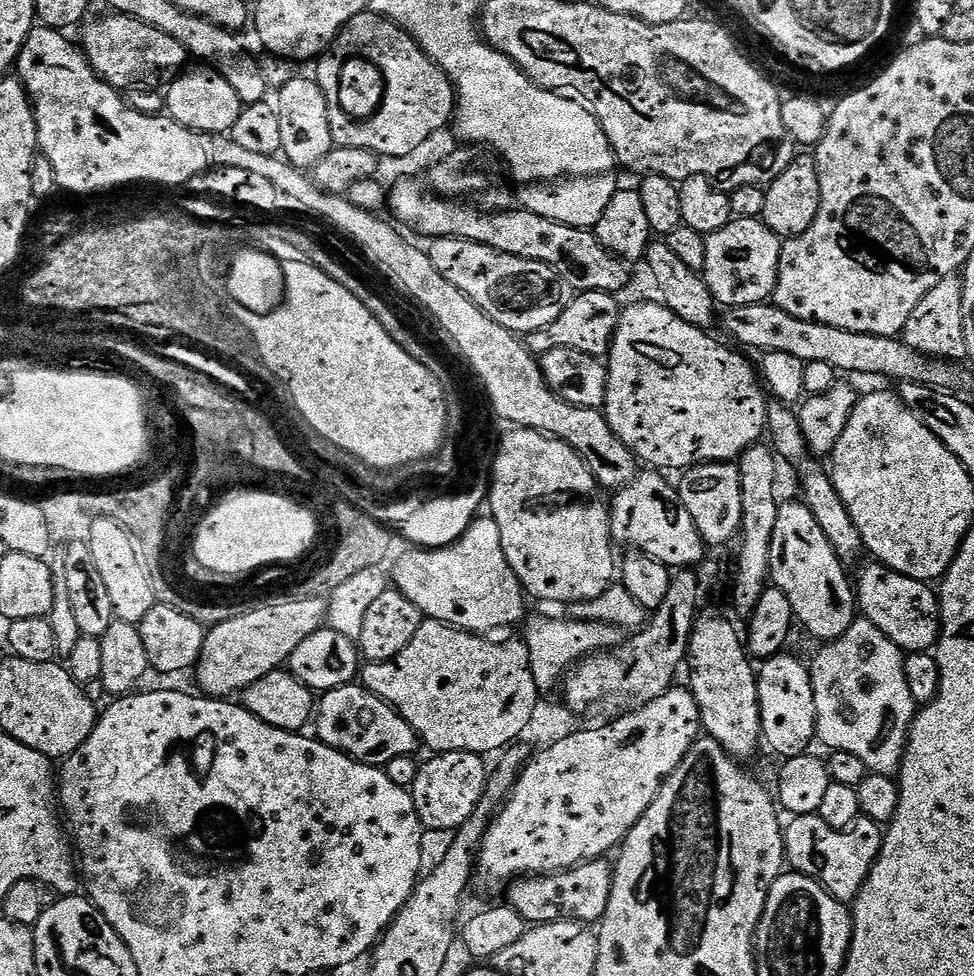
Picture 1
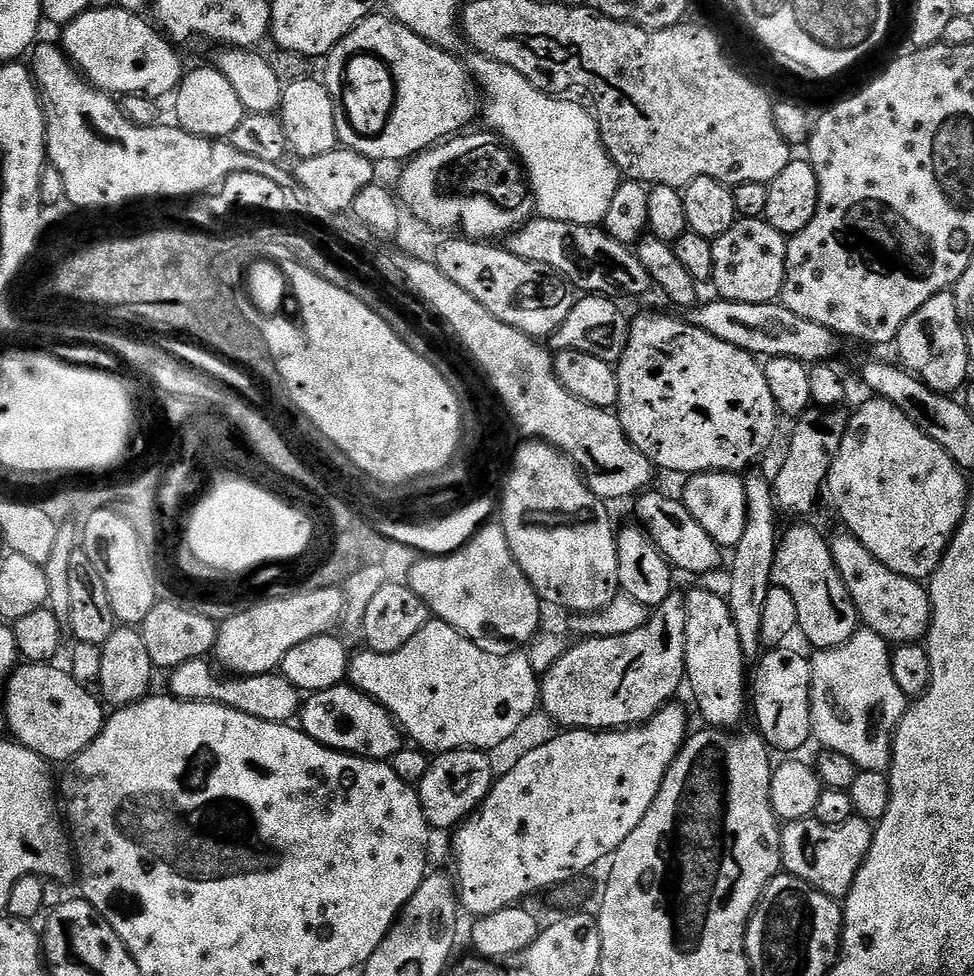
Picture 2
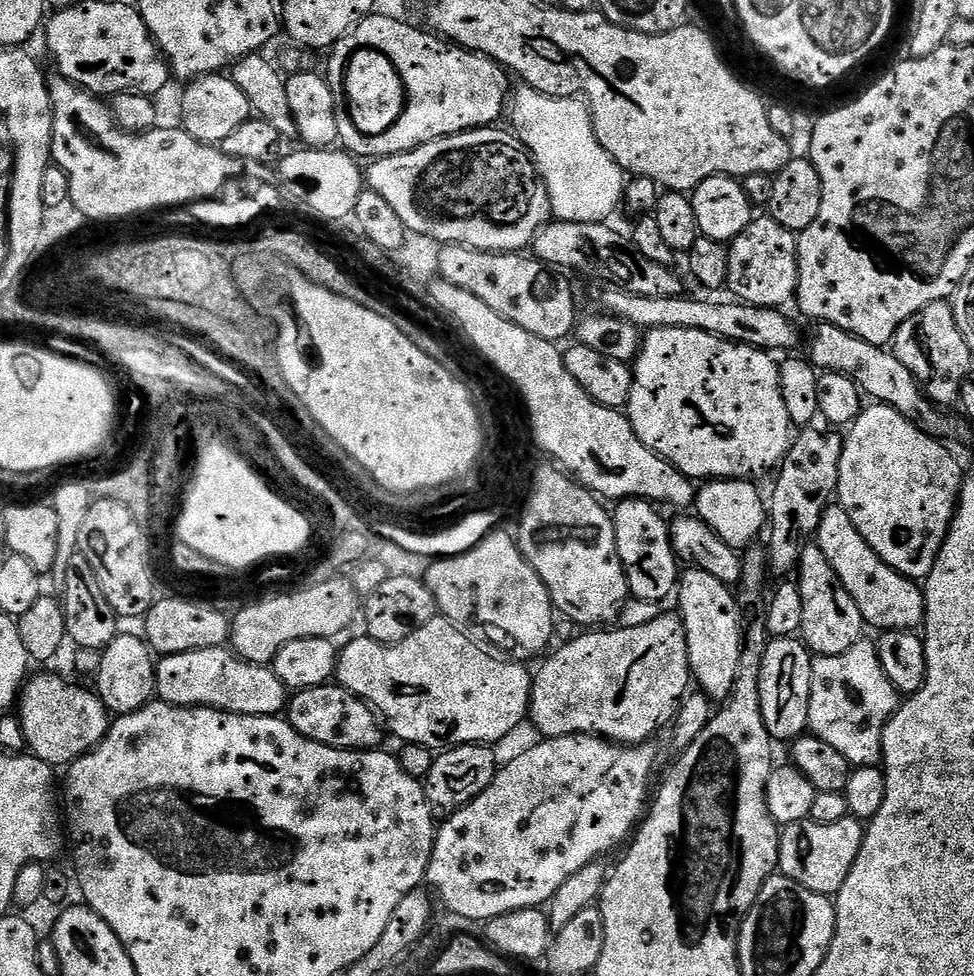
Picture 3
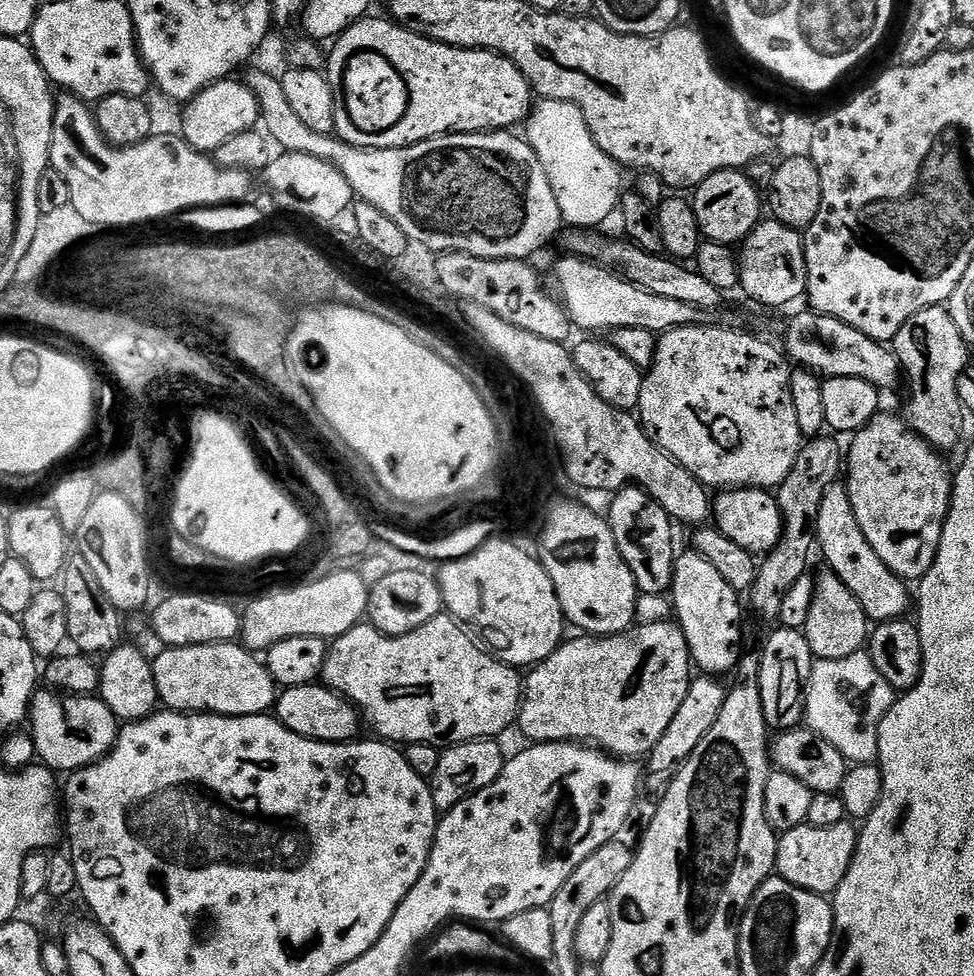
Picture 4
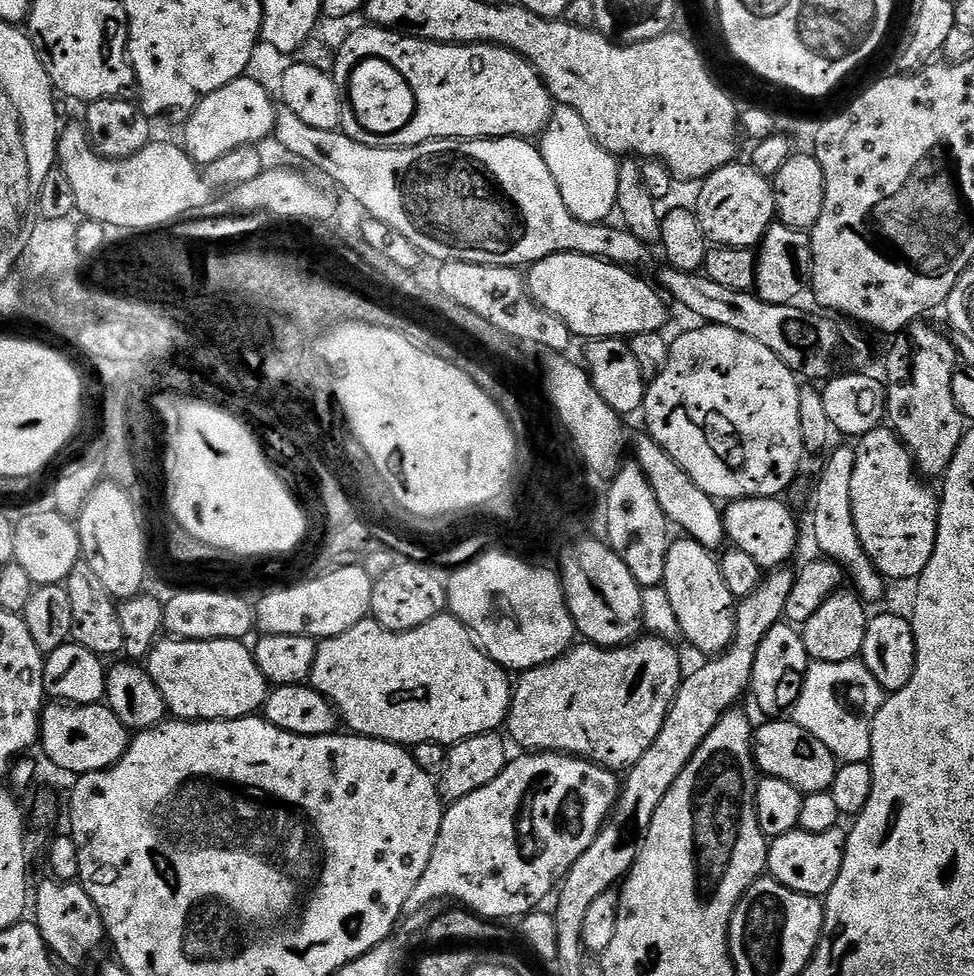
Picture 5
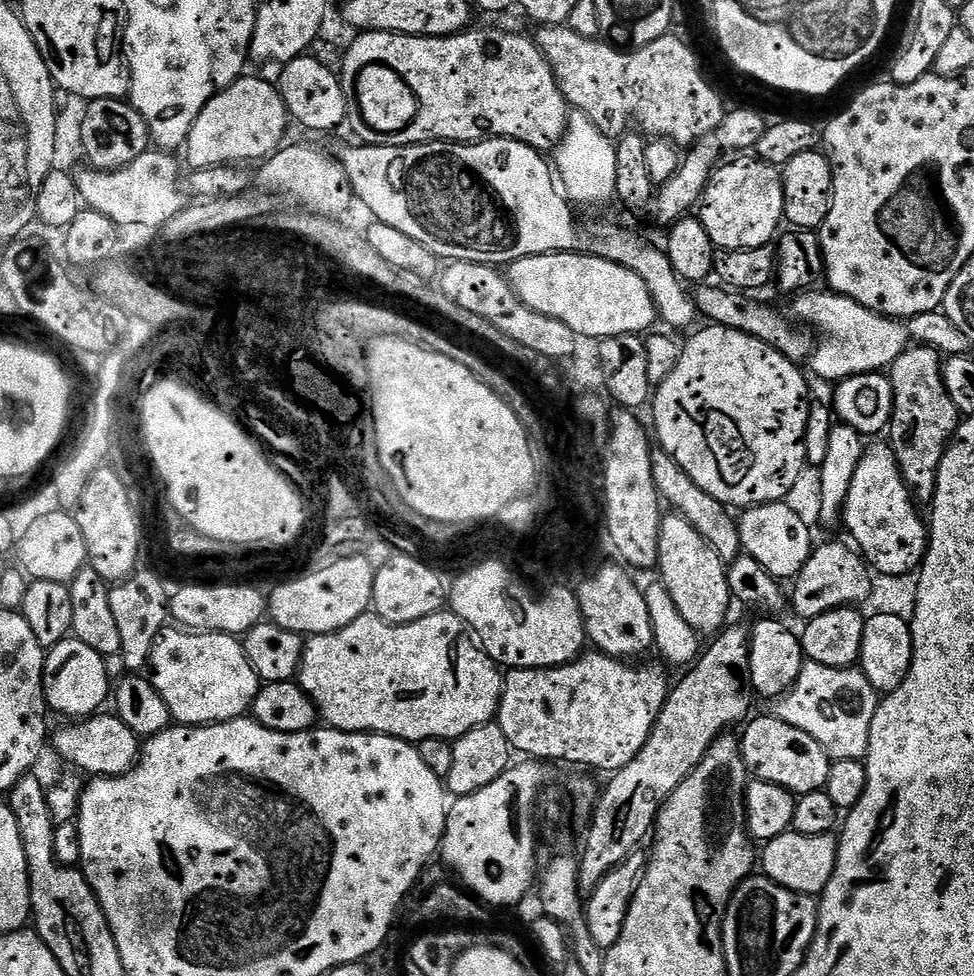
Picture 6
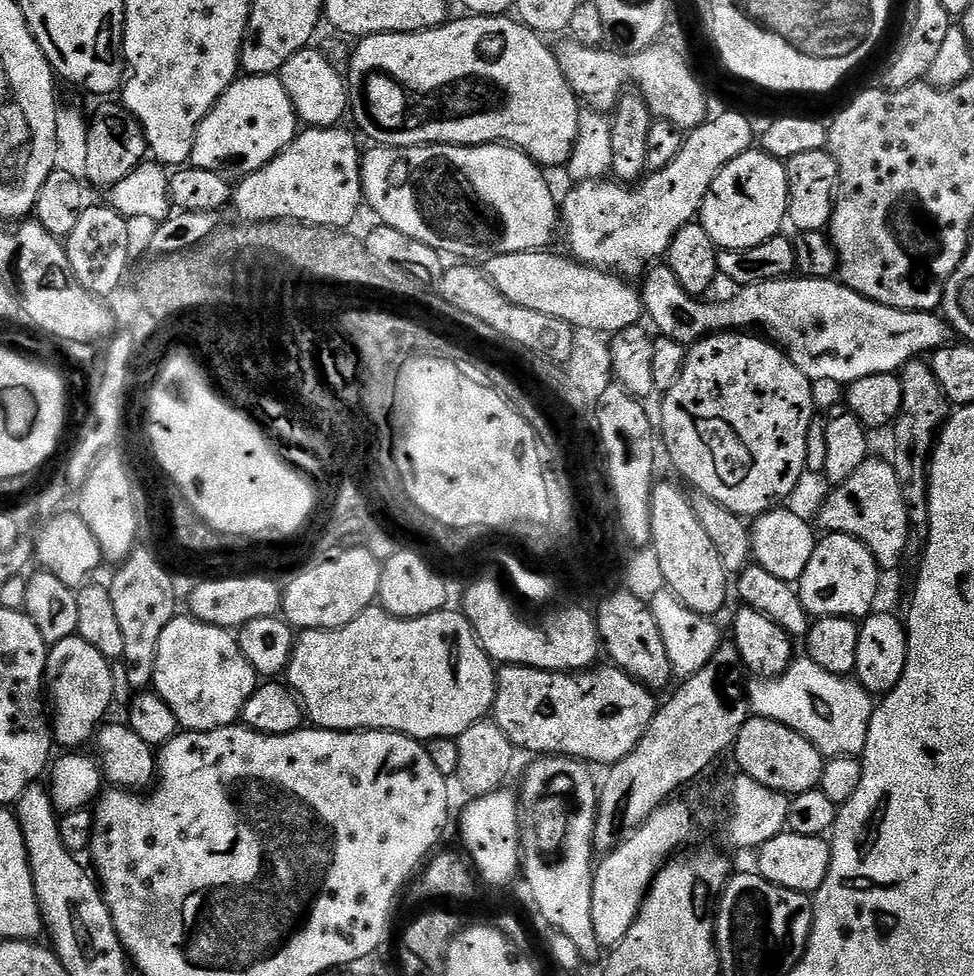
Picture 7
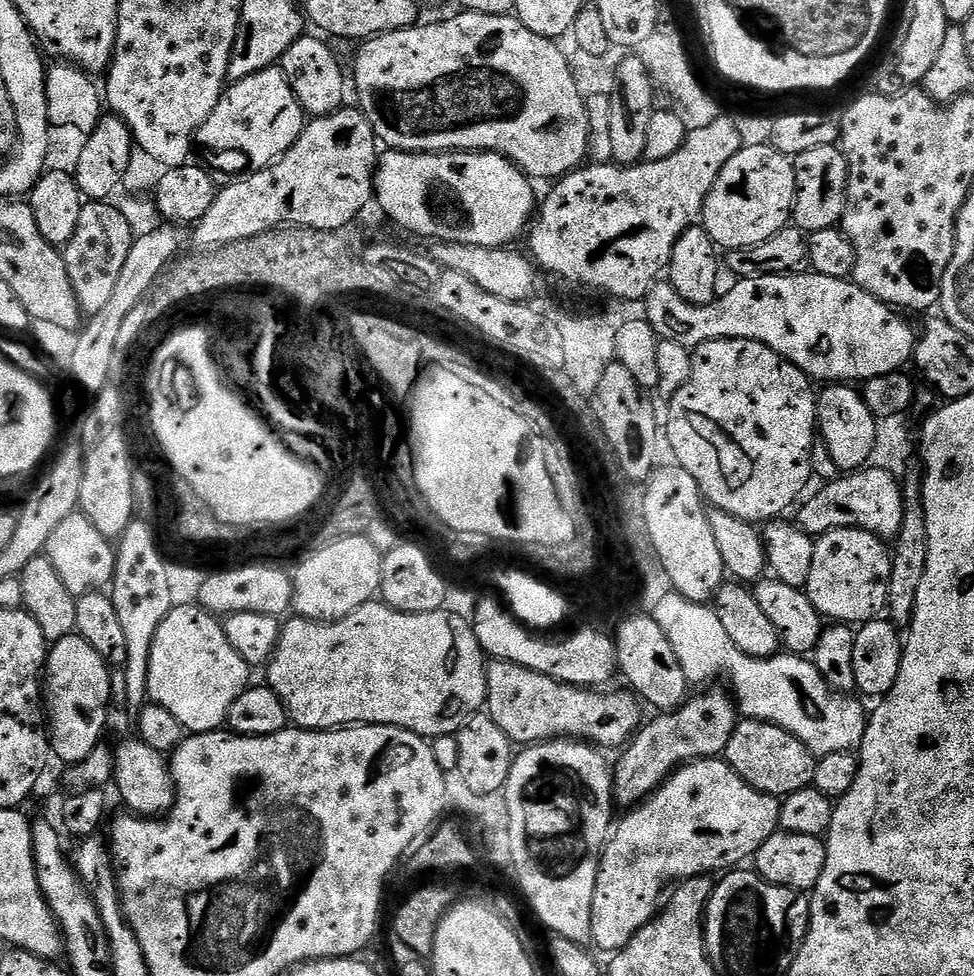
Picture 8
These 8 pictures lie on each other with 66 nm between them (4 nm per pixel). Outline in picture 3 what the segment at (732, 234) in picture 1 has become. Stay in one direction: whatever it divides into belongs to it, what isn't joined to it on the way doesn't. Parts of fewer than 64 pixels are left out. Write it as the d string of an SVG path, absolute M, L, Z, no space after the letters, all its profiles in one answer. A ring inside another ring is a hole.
M767 214L757 215L727 245L728 283L727 291L732 291L737 301L752 304L755 308L783 309L784 304L793 303L798 286L797 233L786 230Z

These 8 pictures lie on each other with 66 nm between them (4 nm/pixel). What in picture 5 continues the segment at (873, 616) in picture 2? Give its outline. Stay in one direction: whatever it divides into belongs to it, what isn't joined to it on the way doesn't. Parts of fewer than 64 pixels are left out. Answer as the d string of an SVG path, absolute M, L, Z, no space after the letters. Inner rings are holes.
M844 442L841 448L835 448L833 447L827 453L828 461L825 462L824 469L820 472L820 481L817 482L816 489L812 492L812 536L816 539L817 546L824 551L821 553L827 559L840 565L850 584L852 580L851 587L861 600L865 602L880 600L884 596L886 578L876 568L873 560L868 557L858 538L850 502L850 478L854 478L856 450L848 442Z

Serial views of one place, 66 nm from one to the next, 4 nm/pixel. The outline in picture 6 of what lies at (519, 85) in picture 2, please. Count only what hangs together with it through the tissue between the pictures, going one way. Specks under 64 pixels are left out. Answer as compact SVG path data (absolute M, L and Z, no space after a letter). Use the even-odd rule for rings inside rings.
M569 111L568 129L565 130L564 136L554 149L555 156L554 168L558 173L559 183L562 185L562 191L565 197L573 205L604 204L608 199L613 199L616 196L616 174L614 167L616 145L609 137L602 134L602 130L598 130L598 126L594 126L594 122L590 122L590 118L586 118L584 112Z

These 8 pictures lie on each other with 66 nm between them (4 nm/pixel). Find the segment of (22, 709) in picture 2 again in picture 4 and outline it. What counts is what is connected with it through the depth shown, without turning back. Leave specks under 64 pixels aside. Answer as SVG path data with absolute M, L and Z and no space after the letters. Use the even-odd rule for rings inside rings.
M56 690L37 691L30 709L30 735L39 763L57 774L71 774L101 760L116 744L121 725L103 700L95 695L61 694Z

